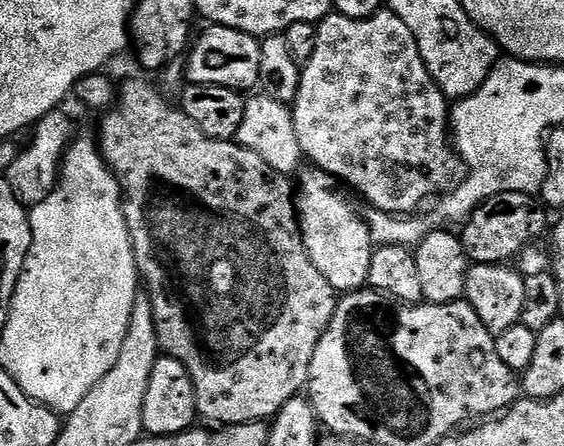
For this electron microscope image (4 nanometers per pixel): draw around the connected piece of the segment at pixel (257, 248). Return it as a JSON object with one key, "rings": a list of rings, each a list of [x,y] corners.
{"rings":[[[130,78],[126,83],[121,83],[120,89],[116,94],[116,101],[101,115],[102,127],[96,133],[96,141],[98,149],[102,151],[103,158],[106,159],[107,166],[114,172],[114,177],[118,179],[118,187],[122,189],[122,211],[124,212],[124,220],[128,224],[128,232],[132,240],[132,252],[136,260],[136,268],[138,269],[138,277],[141,285],[144,287],[144,292],[149,296],[152,304],[152,316],[156,320],[156,332],[158,333],[158,345],[163,355],[180,360],[180,364],[184,364],[184,368],[188,368],[188,376],[192,376],[192,384],[196,388],[196,404],[198,405],[198,413],[203,419],[207,418],[207,423],[221,424],[223,427],[239,426],[245,422],[266,422],[273,419],[274,415],[280,412],[280,408],[284,408],[284,404],[288,404],[288,400],[299,397],[303,393],[304,387],[310,380],[310,365],[312,364],[312,356],[316,352],[316,344],[320,344],[320,340],[324,336],[324,332],[328,328],[328,324],[332,324],[332,316],[338,307],[338,298],[336,292],[332,288],[332,284],[328,284],[328,280],[324,280],[324,275],[316,268],[316,264],[312,264],[312,256],[308,256],[308,248],[304,248],[304,240],[302,239],[302,230],[298,227],[298,208],[296,205],[296,190],[292,185],[291,179],[287,175],[281,174],[276,168],[272,168],[272,164],[268,164],[256,152],[252,152],[247,146],[238,145],[237,141],[231,140],[212,140],[208,136],[204,136],[204,132],[200,132],[200,128],[196,128],[196,124],[192,124],[192,120],[188,120],[188,116],[177,105],[170,106],[170,102],[153,86],[150,82],[145,82],[142,78]]]}

